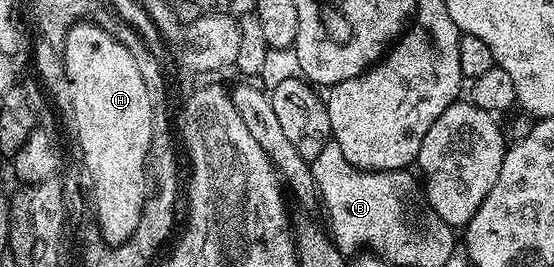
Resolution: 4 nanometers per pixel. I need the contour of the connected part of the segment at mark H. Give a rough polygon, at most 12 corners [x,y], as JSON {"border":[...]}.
{"border":[[78,21],[65,78],[99,237],[145,206],[151,95],[131,51]]}

